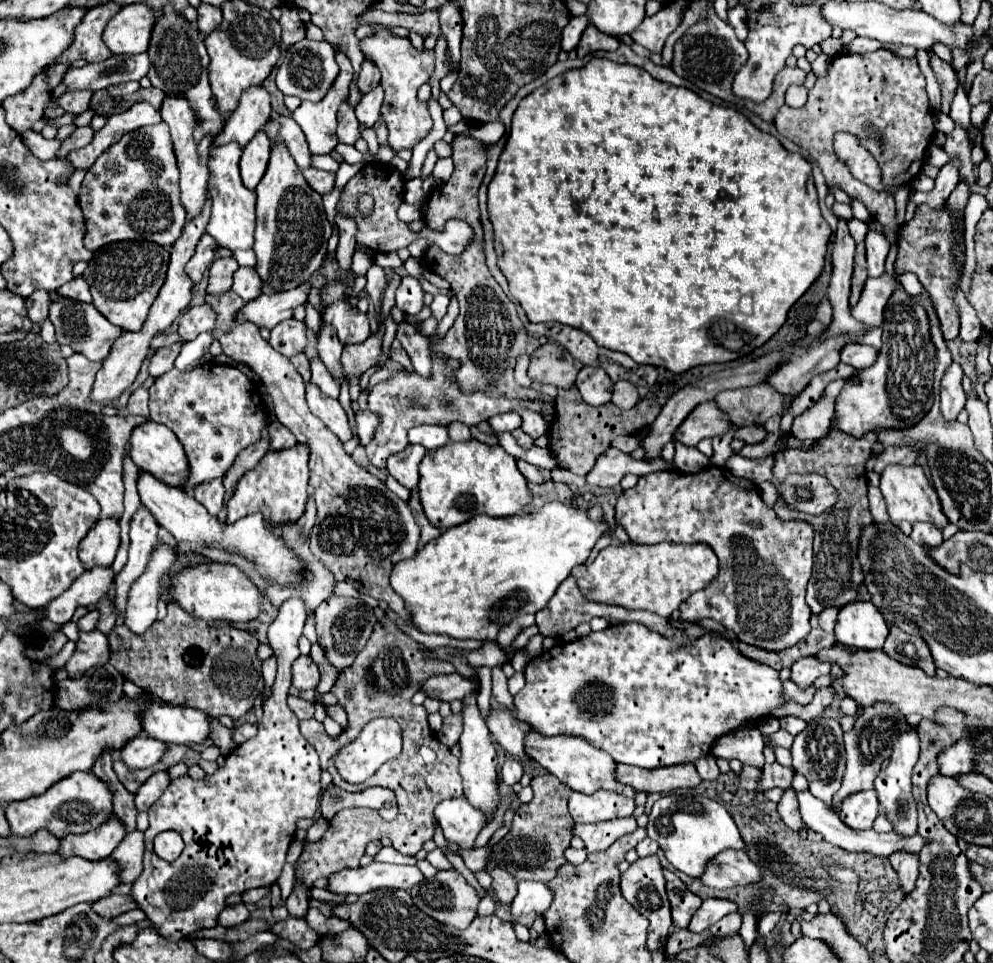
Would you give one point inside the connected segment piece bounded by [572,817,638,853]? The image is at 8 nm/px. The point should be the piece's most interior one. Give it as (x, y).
(599, 836)

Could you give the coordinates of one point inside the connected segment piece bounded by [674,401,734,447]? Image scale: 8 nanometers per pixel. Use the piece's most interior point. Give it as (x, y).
(707, 420)

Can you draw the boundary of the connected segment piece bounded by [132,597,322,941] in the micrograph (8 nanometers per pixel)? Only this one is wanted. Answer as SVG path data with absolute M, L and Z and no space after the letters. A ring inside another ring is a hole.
M290 597L282 603L278 617L268 629L270 647L278 659L278 675L270 695L264 699L264 717L258 721L258 735L238 745L226 763L202 781L194 781L190 775L176 777L164 795L150 807L150 827L144 833L144 871L134 881L132 895L146 917L156 925L158 933L168 941L182 941L186 935L202 927L216 927L218 913L226 907L224 899L230 893L244 893L254 887L272 885L284 867L286 851L294 839L296 823L304 817L314 817L320 805L320 759L314 747L304 739L298 729L298 717L286 705L288 691L292 687L292 663L298 659L298 639L306 621L306 605L300 597ZM162 831L176 831L184 839L184 853L168 863L154 853L154 837Z

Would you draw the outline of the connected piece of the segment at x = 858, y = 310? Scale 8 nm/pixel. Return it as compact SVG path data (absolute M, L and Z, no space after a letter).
M884 273L876 279L868 279L860 295L860 301L850 309L852 317L864 325L880 327L884 307L896 289L896 283L898 281L892 273Z

